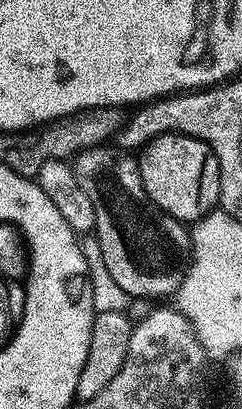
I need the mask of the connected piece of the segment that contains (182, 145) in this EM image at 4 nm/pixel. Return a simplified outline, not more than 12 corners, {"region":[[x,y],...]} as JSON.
{"region":[[165,133],[138,157],[144,191],[177,221],[219,204],[216,155]]}

